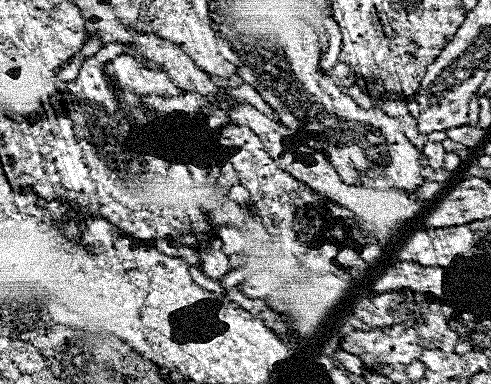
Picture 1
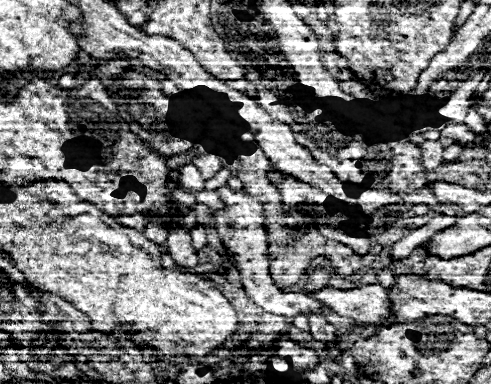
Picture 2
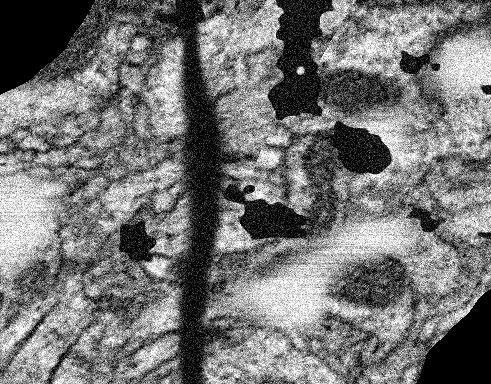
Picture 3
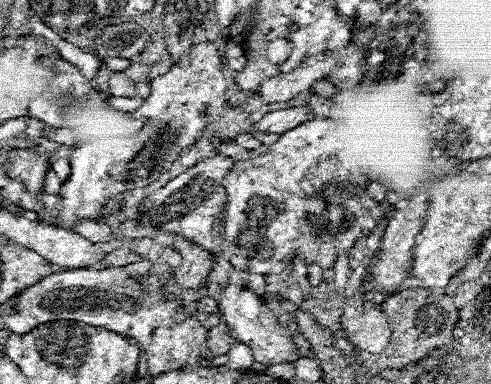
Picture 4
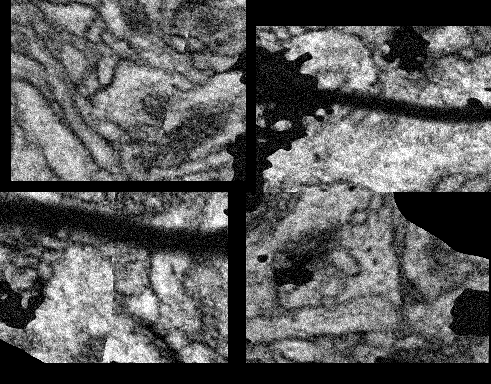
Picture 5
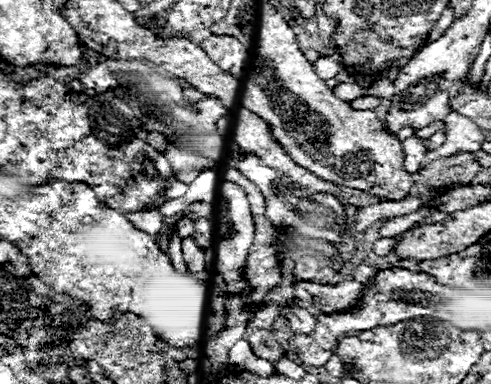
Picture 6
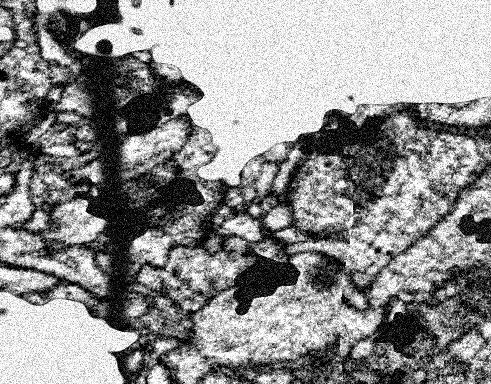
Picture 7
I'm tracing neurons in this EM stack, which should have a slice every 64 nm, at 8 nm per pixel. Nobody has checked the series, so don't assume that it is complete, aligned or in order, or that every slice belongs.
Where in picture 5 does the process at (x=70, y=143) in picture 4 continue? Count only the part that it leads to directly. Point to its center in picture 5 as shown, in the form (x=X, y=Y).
(x=118, y=46)

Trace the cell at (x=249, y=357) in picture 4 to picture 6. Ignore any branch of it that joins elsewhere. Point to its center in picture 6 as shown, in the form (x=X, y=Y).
(x=241, y=357)

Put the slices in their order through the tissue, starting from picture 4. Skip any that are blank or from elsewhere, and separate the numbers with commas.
4, 5, 6, 2, 1, 3, 7

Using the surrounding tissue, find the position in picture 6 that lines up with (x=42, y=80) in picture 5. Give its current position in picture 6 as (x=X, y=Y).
(x=467, y=198)

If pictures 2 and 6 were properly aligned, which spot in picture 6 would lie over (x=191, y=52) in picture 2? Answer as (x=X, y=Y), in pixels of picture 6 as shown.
(x=209, y=54)

